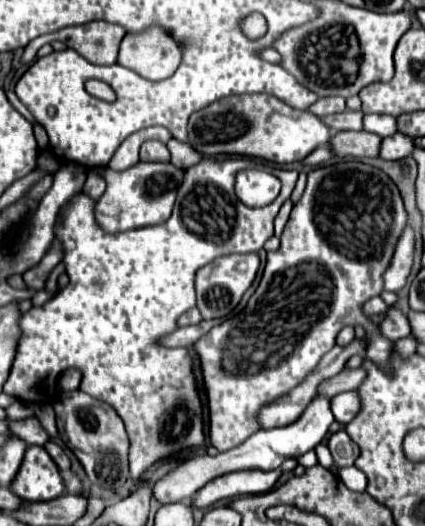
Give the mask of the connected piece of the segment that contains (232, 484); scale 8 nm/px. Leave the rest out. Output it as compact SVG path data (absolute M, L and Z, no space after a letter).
M294 458L284 460L284 464L280 468L274 470L260 470L260 468L252 468L252 470L240 470L234 474L224 474L214 478L212 482L208 482L202 490L196 492L194 496L194 504L198 508L208 508L218 500L224 498L236 498L236 496L244 496L244 494L262 494L262 492L270 492L276 484L276 480L282 476L284 470L294 470L298 462Z

